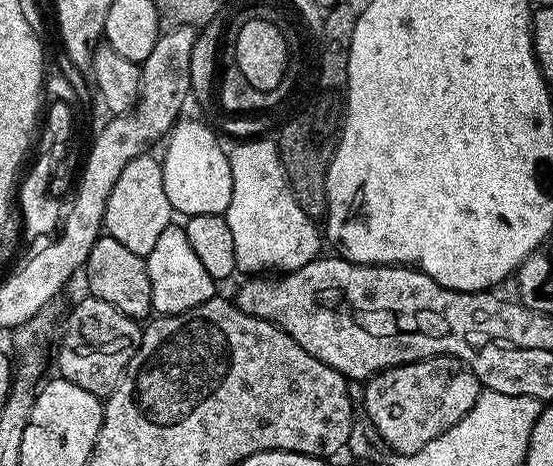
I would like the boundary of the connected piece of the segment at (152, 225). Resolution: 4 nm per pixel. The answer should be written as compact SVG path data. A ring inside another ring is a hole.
M149 153L141 154L124 164L124 172L120 172L120 180L116 180L104 212L105 233L128 248L128 252L143 256L156 248L160 232L172 225L172 211L162 184L162 168L157 157L150 157Z

